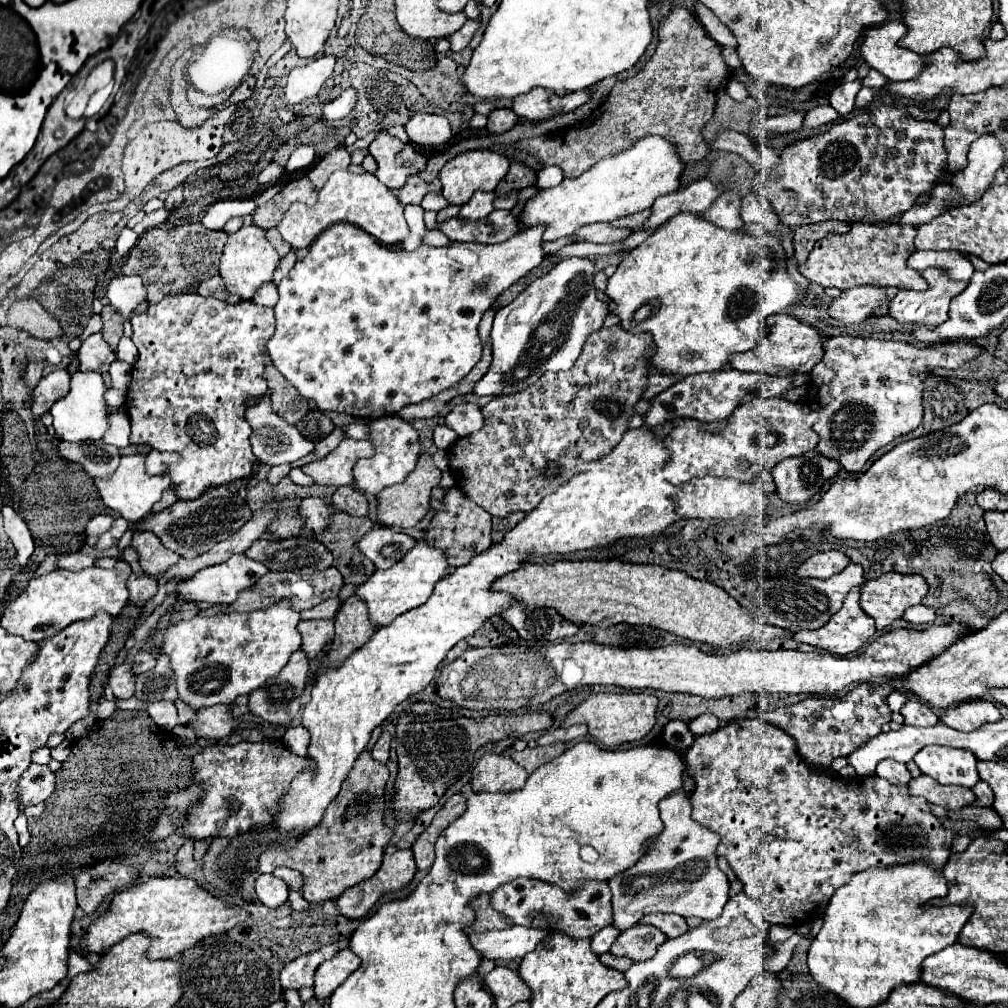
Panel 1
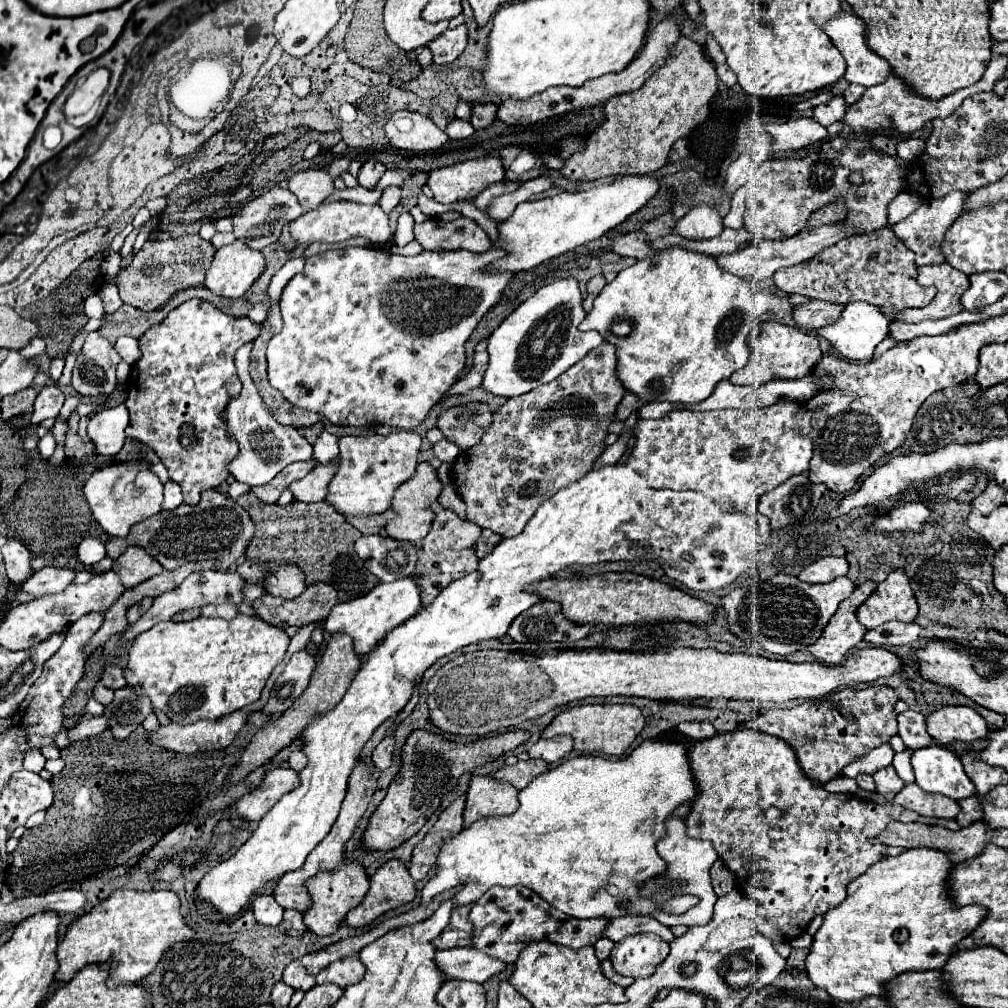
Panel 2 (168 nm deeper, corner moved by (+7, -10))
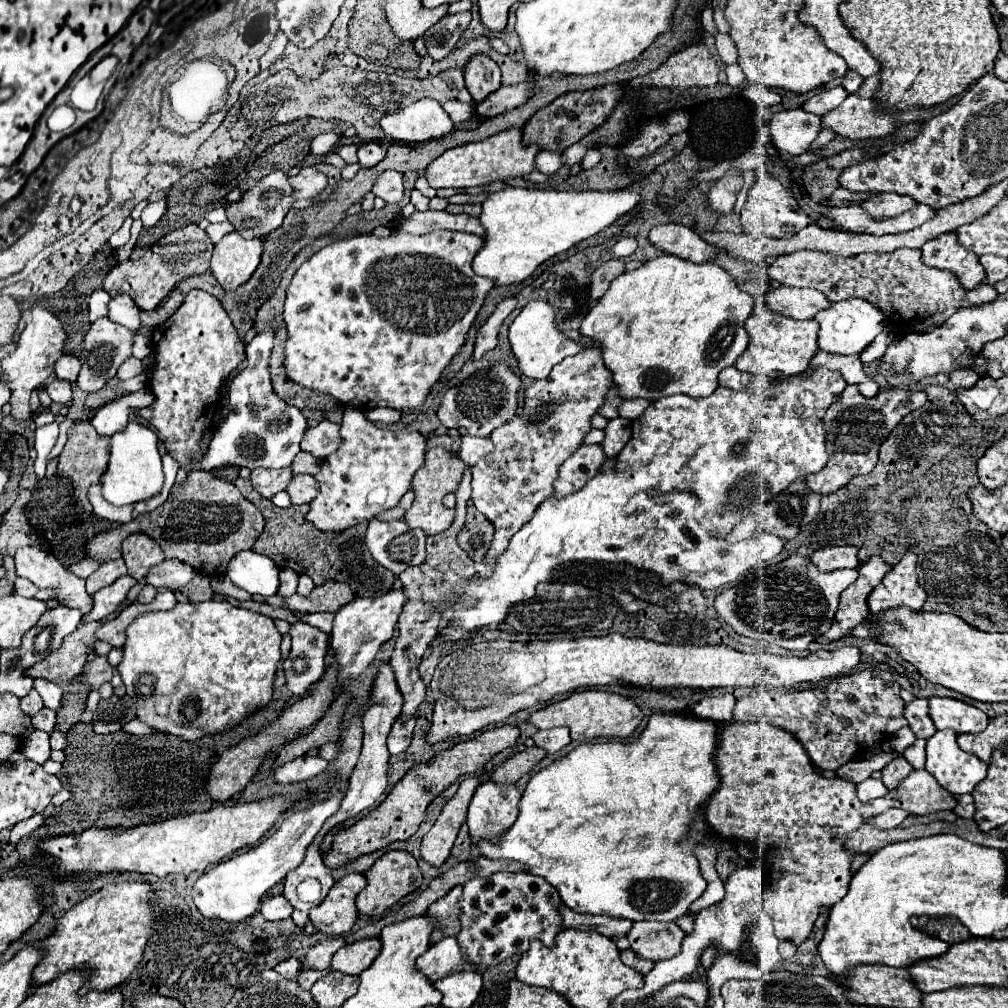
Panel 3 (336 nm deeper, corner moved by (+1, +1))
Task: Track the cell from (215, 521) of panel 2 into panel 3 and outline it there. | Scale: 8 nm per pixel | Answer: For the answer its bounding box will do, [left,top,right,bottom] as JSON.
[88,470,264,576]

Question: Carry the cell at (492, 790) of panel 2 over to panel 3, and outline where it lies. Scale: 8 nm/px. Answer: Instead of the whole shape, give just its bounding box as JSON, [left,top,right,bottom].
[468,780,522,842]

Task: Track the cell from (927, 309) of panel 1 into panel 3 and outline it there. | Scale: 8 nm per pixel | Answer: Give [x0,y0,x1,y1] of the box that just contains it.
[922,232,984,290]

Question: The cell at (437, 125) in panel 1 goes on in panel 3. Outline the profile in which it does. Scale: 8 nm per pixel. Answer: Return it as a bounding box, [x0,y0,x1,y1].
[380,98,454,144]

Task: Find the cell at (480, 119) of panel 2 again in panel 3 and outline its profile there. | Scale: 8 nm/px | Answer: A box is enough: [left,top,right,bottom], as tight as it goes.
[464,54,502,104]

